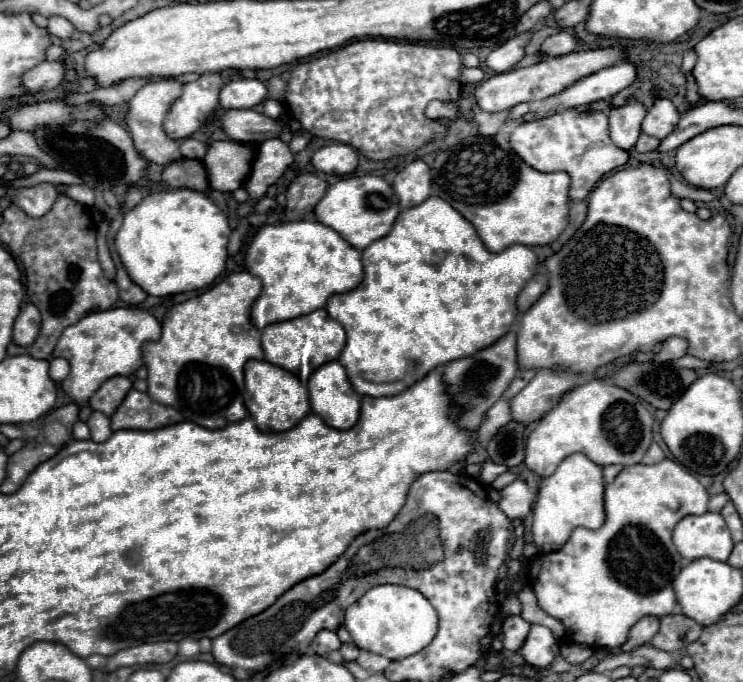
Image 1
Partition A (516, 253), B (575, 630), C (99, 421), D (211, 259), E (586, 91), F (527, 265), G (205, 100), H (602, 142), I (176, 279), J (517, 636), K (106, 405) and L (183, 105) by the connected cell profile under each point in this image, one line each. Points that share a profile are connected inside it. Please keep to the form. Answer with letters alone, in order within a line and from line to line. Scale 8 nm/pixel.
A F
B
C
D I
E
G L
H
J
K

